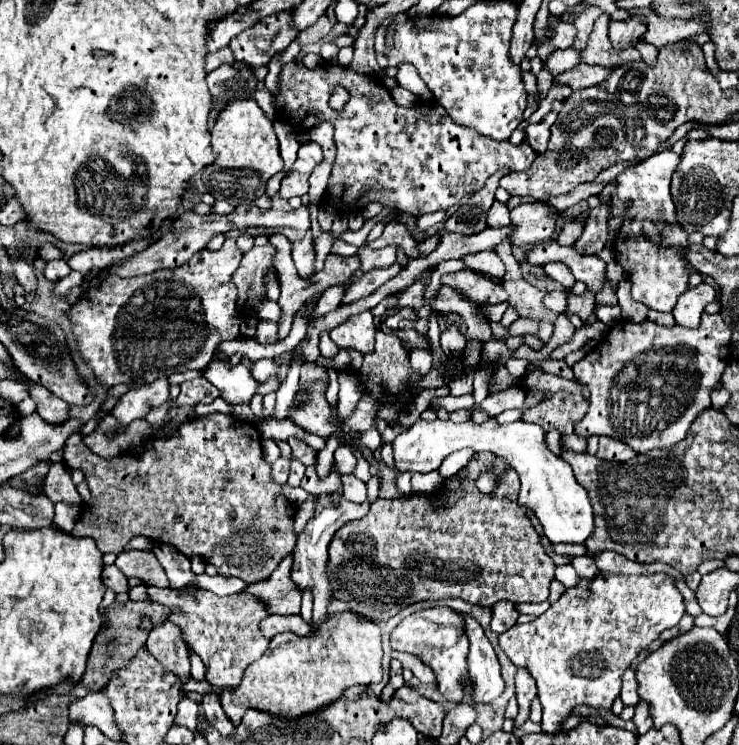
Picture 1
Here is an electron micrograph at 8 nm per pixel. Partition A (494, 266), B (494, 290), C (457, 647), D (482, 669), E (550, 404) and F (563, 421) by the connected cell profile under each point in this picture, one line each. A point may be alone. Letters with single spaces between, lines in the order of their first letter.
A
B
C
D
E F

